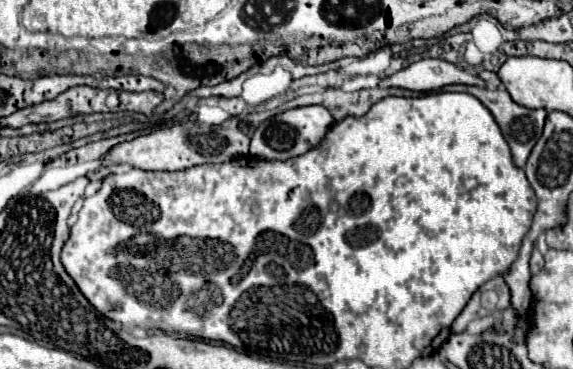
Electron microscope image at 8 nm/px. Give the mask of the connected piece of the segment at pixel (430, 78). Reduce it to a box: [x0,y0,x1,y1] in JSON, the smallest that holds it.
[381,59,485,91]

